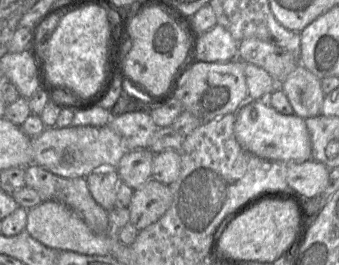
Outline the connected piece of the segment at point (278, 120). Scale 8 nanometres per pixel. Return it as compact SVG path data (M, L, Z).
M246 100L236 112L234 134L241 147L262 159L283 163L301 163L313 160L311 140L305 119L283 115L276 111L266 100Z

